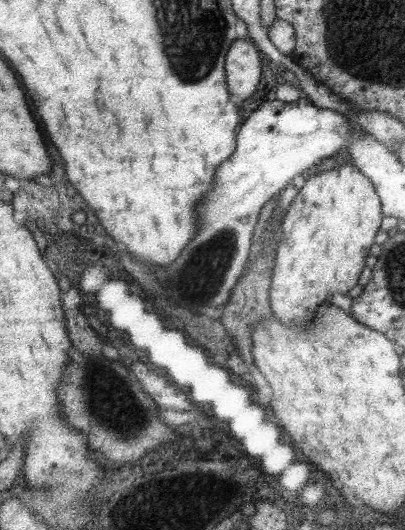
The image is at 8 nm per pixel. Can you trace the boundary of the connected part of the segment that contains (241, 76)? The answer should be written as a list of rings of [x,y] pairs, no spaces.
[[[248,38],[237,39],[229,47],[228,57],[225,58],[225,76],[228,94],[233,94],[236,100],[245,100],[253,94],[261,78],[261,64],[259,52]]]

